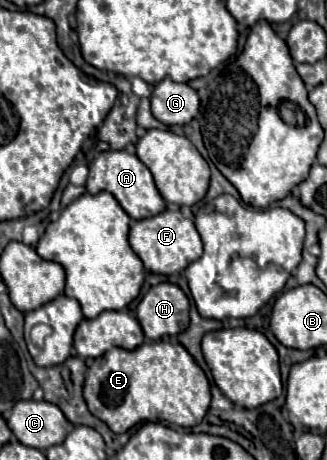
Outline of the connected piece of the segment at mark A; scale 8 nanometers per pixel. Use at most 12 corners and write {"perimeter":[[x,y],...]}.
{"perimeter":[[105,151],[89,163],[87,191],[111,193],[131,219],[165,201],[137,155]]}

